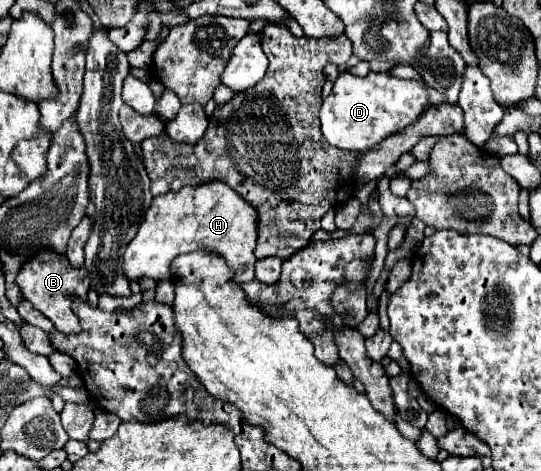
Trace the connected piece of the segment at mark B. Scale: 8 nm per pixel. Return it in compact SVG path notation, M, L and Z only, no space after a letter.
M42 250L30 262L26 262L20 268L20 274L16 276L16 284L20 286L20 292L24 294L24 298L38 312L42 312L48 320L52 320L52 324L60 332L76 334L76 332L82 330L76 314L72 312L70 306L72 306L74 298L86 300L90 282L88 282L88 272L84 268L72 268L64 256L60 256L60 254L52 252L52 250Z

